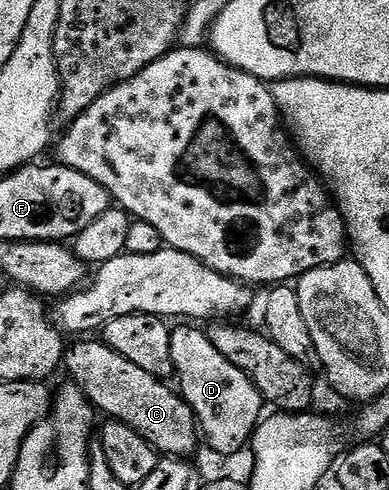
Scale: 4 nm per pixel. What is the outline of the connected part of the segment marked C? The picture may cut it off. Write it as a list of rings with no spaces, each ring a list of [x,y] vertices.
[[[78,341],[75,347],[71,346],[67,350],[64,356],[64,367],[65,370],[70,370],[70,375],[75,384],[81,387],[82,391],[85,393],[87,399],[90,400],[91,405],[96,408],[99,412],[103,411],[103,416],[109,417],[111,419],[118,419],[124,425],[128,425],[132,429],[136,429],[136,433],[140,433],[140,437],[144,437],[144,441],[148,441],[154,446],[154,450],[158,452],[159,456],[162,457],[190,457],[190,454],[197,449],[198,443],[200,447],[200,428],[194,418],[194,410],[186,404],[186,400],[182,398],[181,394],[173,386],[167,385],[163,380],[152,377],[152,373],[144,373],[144,369],[140,369],[140,365],[132,365],[132,361],[128,361],[128,357],[120,357],[120,353],[116,353],[105,343],[105,341],[97,341],[98,343],[82,343],[86,341]]]

